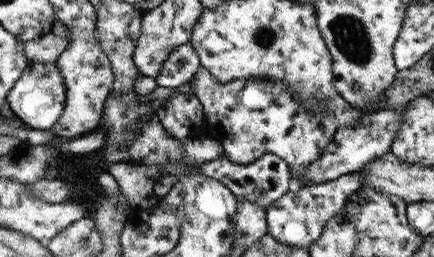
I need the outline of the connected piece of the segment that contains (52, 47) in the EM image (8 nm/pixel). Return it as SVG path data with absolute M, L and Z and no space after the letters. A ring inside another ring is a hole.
M55 21L49 34L25 41L25 49L29 49L29 60L33 63L56 63L59 55L65 52L67 42L67 25Z

